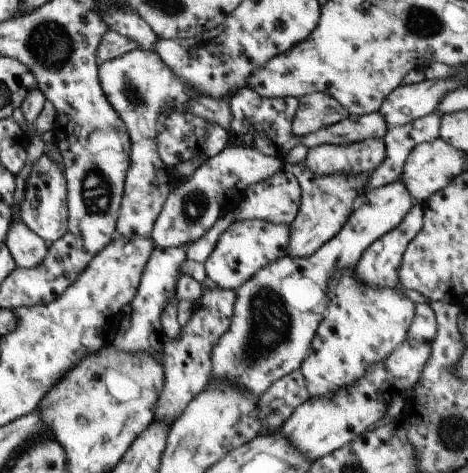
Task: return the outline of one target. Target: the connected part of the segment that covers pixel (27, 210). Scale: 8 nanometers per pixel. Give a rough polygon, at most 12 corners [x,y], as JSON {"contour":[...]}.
{"contour":[[47,151],[25,183],[20,219],[47,244],[68,229],[64,169]]}

